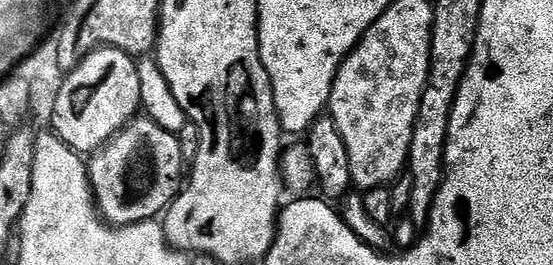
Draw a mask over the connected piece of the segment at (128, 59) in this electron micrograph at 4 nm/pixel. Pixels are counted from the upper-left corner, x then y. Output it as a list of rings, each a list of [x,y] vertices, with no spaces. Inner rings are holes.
[[[113,46],[93,49],[72,71],[52,102],[51,129],[81,156],[91,155],[113,138],[126,123],[137,117],[144,86],[140,83],[137,59]]]

